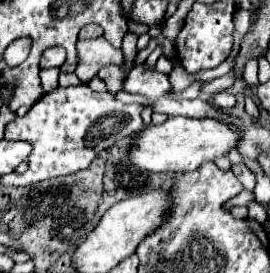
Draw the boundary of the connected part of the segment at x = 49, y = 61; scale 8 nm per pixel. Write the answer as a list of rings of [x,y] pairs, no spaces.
[[[59,47],[45,49],[43,55],[41,55],[41,69],[47,69],[47,67],[61,67],[63,61],[65,61],[65,49],[59,49]]]

